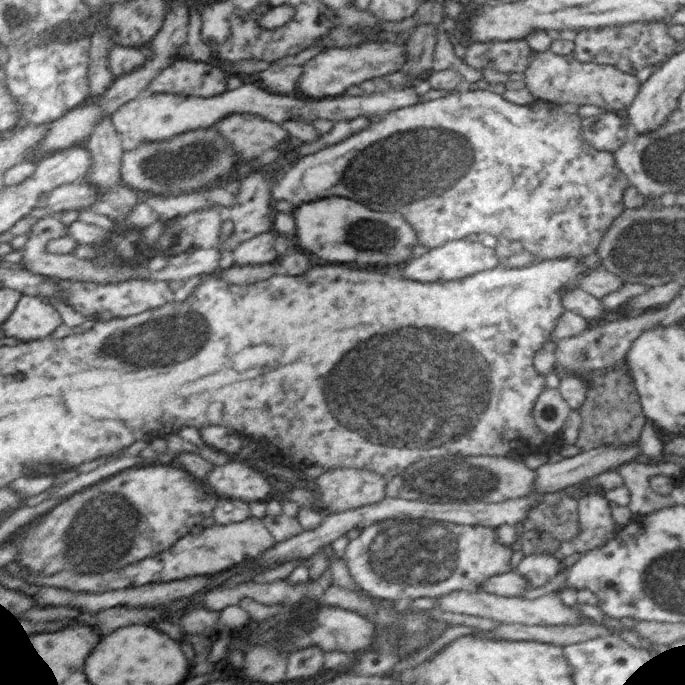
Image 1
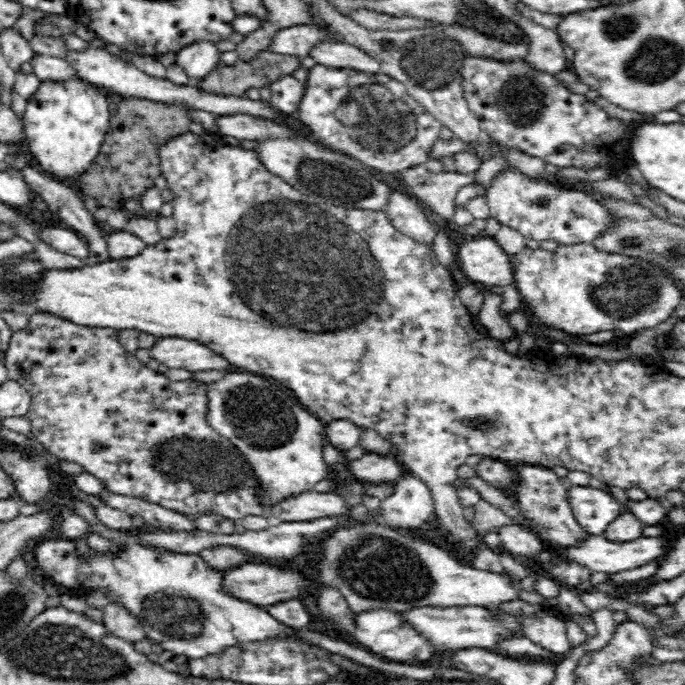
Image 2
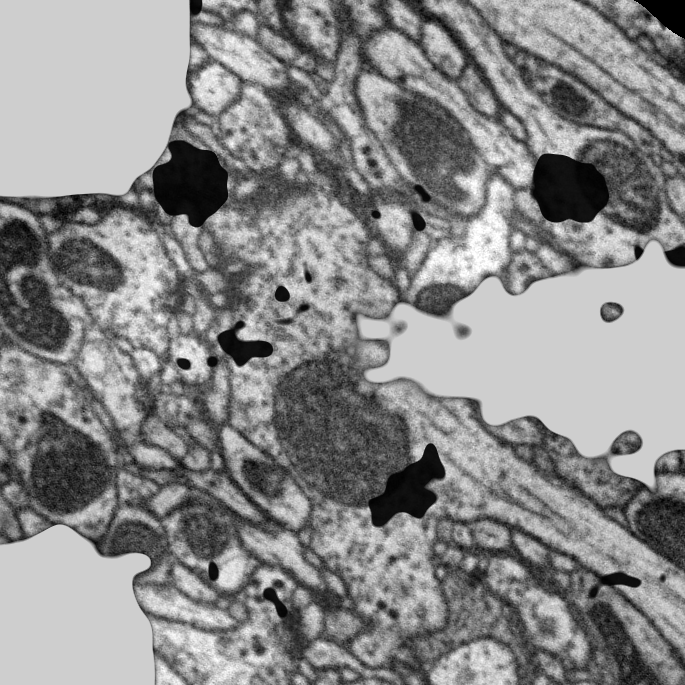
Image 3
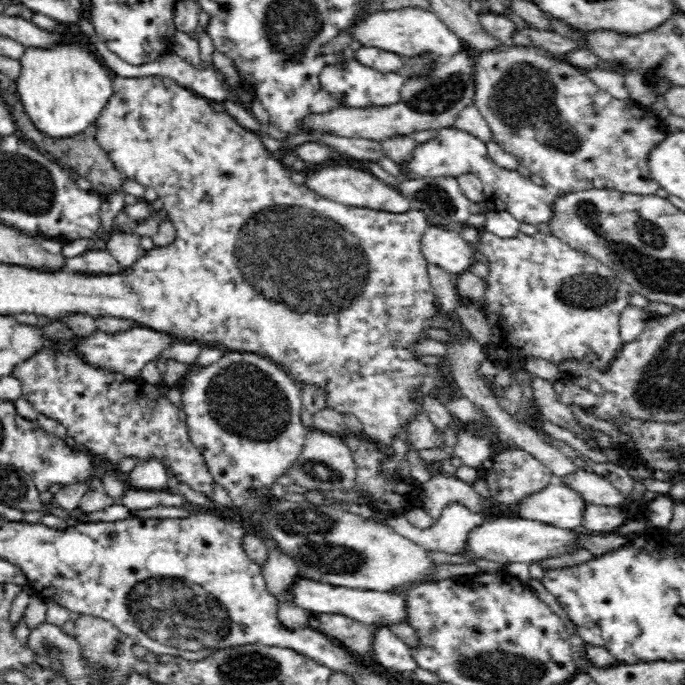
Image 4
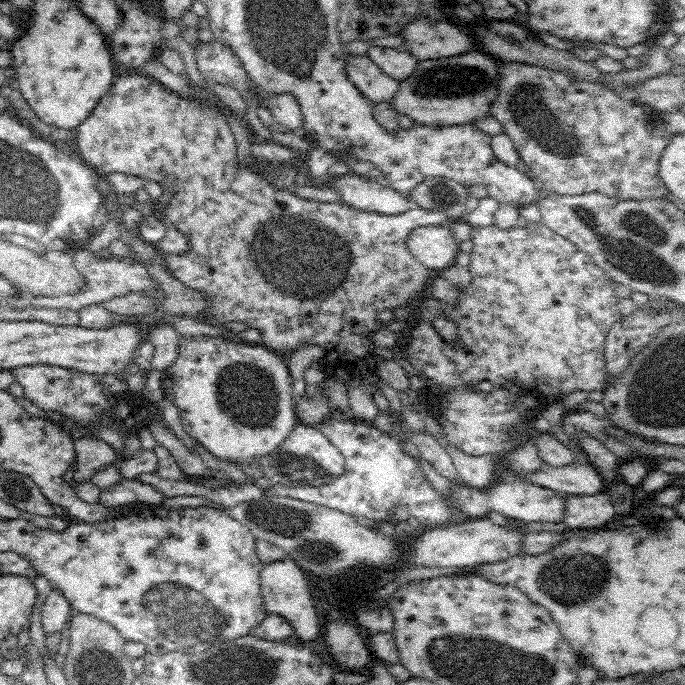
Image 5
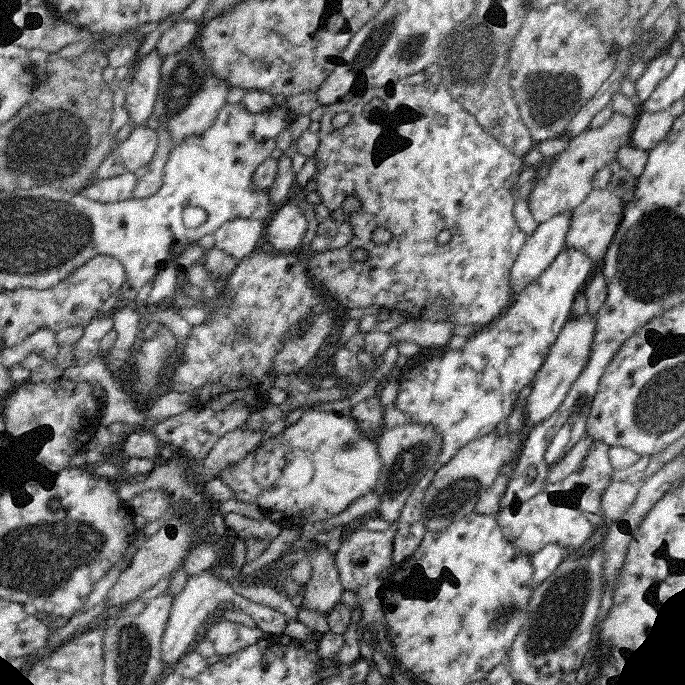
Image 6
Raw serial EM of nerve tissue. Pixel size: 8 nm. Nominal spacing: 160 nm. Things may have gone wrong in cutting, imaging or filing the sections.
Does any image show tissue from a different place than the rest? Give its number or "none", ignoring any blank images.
none

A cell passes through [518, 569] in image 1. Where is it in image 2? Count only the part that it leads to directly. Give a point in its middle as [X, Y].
[296, 41]

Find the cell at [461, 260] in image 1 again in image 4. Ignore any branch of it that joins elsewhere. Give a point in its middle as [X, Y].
[128, 352]

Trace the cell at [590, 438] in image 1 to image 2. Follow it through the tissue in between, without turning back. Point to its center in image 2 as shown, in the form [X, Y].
[129, 162]

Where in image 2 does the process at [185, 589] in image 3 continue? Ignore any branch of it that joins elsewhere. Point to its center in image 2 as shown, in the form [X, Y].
[331, 55]

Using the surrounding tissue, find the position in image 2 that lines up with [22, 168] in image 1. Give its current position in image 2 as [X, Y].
[543, 647]

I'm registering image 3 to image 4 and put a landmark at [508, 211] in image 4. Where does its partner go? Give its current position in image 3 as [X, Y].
[134, 379]

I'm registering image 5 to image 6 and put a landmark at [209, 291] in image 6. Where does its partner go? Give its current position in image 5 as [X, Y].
[322, 201]

